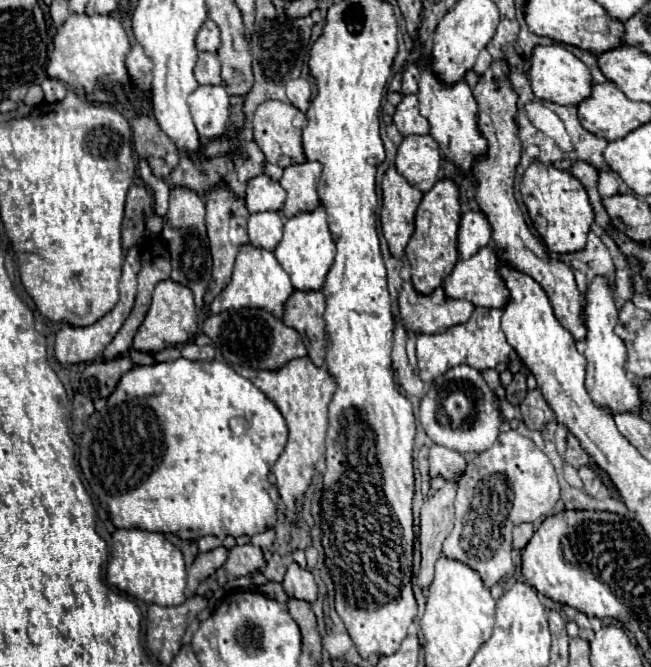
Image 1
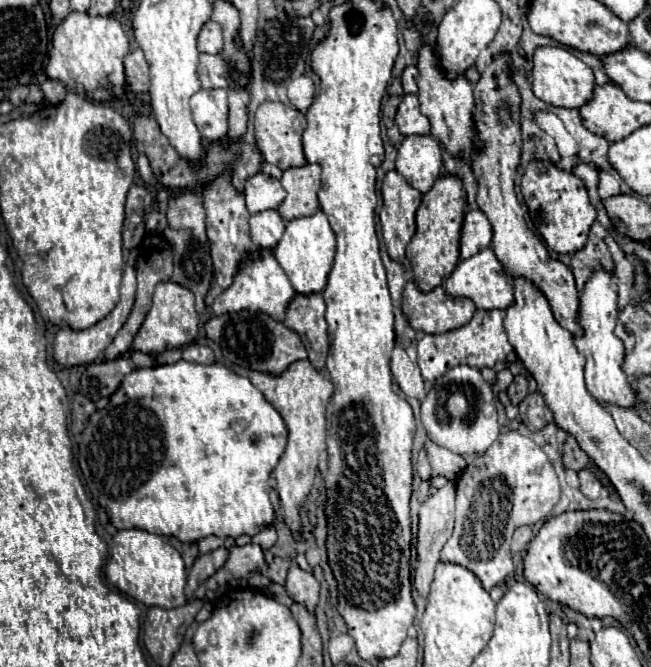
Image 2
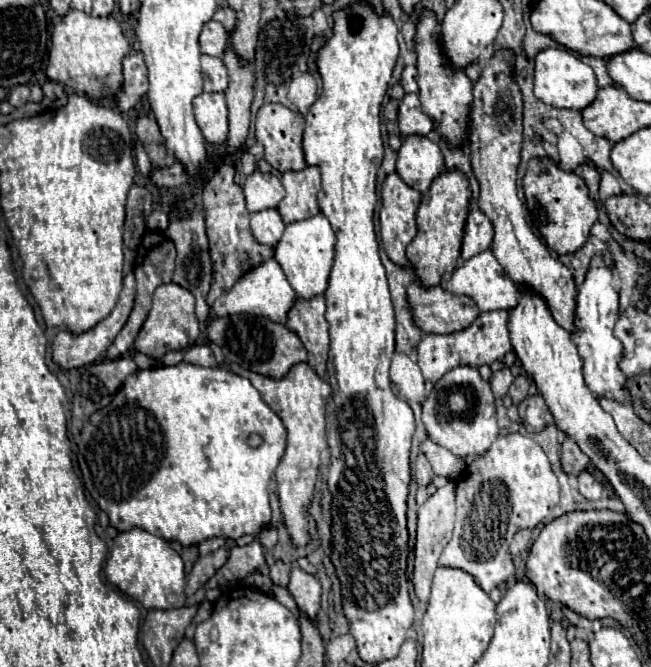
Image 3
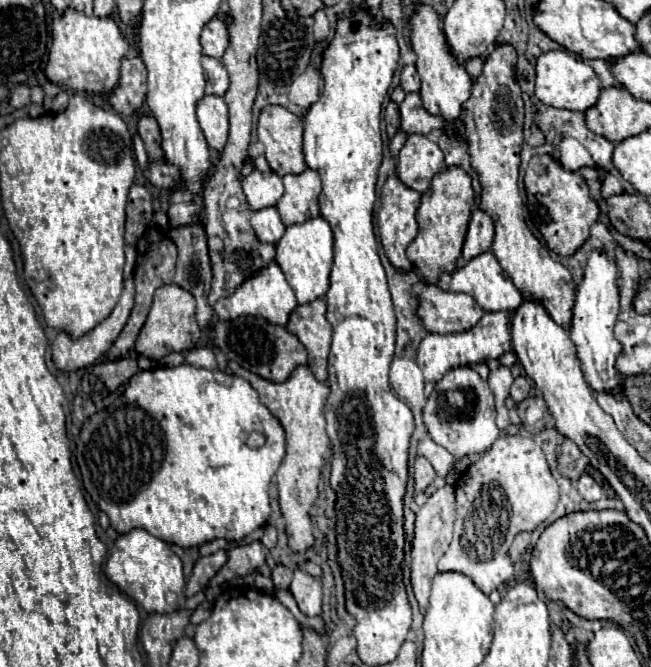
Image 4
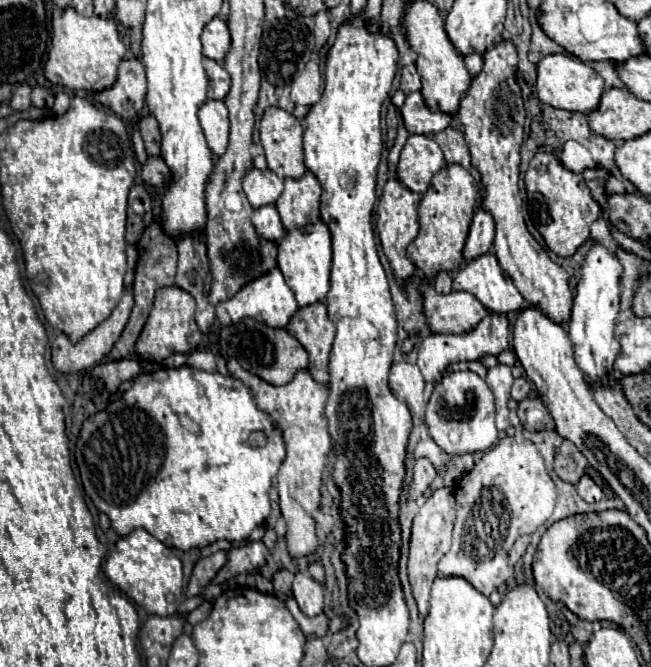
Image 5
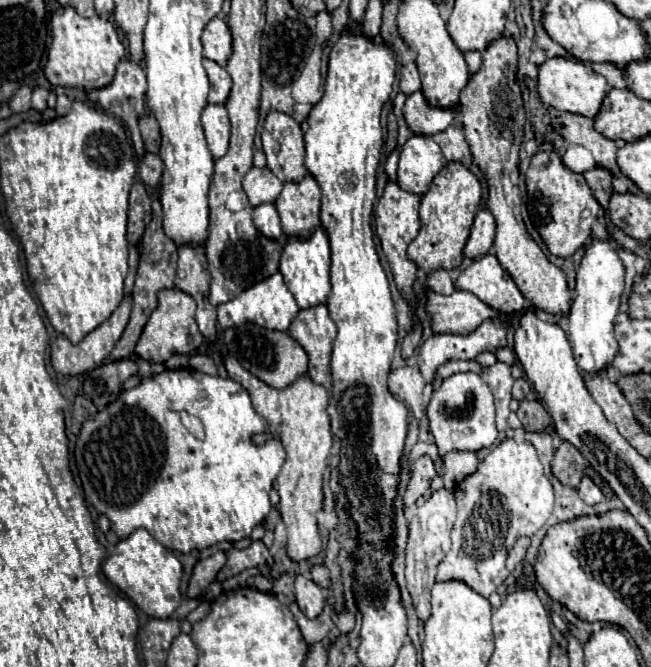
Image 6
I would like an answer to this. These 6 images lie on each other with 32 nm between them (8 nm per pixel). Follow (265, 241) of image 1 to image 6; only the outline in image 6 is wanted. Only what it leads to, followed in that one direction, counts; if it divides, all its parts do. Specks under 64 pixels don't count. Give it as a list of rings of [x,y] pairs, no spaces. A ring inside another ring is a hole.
[[[260,204],[252,210],[252,220],[254,226],[268,238],[278,240],[282,236],[282,228],[280,228],[280,216],[274,204]]]

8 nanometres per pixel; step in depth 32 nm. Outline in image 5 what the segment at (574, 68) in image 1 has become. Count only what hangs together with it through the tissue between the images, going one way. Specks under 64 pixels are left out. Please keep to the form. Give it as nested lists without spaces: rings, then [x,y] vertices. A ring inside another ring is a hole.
[[[552,54],[552,56],[544,56],[544,60],[538,62],[536,90],[542,104],[568,112],[582,112],[588,116],[592,110],[598,108],[606,86],[604,86],[604,78],[598,76],[588,64],[580,62],[578,58],[566,54]]]

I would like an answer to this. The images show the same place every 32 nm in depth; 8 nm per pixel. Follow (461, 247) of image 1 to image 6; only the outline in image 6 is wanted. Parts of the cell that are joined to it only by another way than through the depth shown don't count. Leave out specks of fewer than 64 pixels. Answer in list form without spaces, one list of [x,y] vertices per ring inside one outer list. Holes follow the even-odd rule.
[[[482,208],[476,214],[470,238],[468,238],[466,248],[464,248],[464,256],[472,258],[472,260],[476,260],[480,256],[486,256],[490,252],[492,244],[494,244],[494,232],[496,232],[494,216],[486,208]]]

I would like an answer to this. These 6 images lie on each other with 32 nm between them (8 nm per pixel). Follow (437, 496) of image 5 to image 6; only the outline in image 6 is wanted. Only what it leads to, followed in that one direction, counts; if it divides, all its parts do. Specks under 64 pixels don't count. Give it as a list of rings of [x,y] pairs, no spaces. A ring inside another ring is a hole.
[[[442,488],[438,492],[434,492],[424,506],[418,508],[418,514],[414,518],[410,518],[408,524],[408,546],[406,546],[406,584],[408,584],[408,592],[412,596],[414,608],[416,608],[416,616],[420,620],[420,624],[424,624],[428,620],[428,616],[432,614],[432,606],[430,606],[430,590],[436,578],[436,568],[440,564],[440,560],[448,554],[450,548],[450,530],[454,526],[456,520],[456,500],[452,496],[450,490]]]

